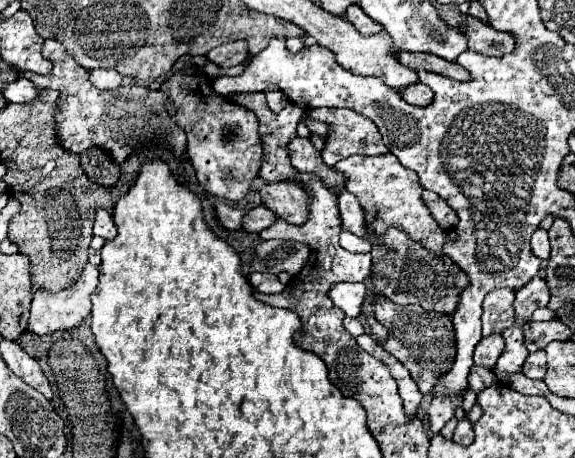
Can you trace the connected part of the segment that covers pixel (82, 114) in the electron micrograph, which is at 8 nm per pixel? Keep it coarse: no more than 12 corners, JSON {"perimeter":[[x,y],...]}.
{"perimeter":[[56,40],[46,76],[60,92],[58,144],[96,146],[122,166],[150,146],[186,160],[168,96],[144,86],[98,90]]}

